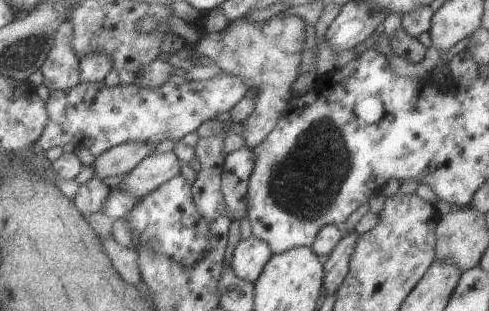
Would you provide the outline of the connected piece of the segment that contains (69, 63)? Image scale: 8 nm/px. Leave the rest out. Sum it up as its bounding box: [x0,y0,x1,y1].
[41,19,82,90]

